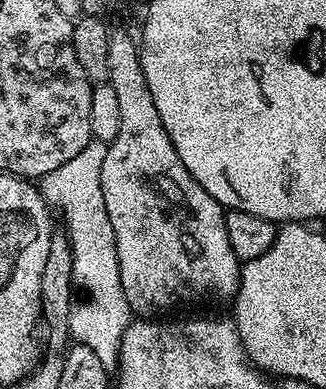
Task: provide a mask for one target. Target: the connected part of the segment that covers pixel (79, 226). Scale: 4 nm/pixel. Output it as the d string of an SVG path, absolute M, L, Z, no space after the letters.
M92 141L73 156L73 160L65 160L61 168L49 172L38 183L39 190L43 193L43 199L48 206L63 213L65 233L71 242L73 252L73 301L71 315L69 316L69 328L71 337L76 343L95 353L101 359L101 364L109 368L118 367L119 353L123 344L123 337L127 327L133 321L133 311L129 300L125 300L125 292L121 288L121 272L117 264L117 244L113 236L113 224L109 224L109 212L105 212L105 196L101 192L101 164L105 164L105 152L108 143Z

